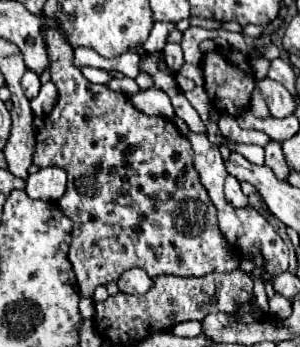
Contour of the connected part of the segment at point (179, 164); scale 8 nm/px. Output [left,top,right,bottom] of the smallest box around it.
[33,32,239,298]

